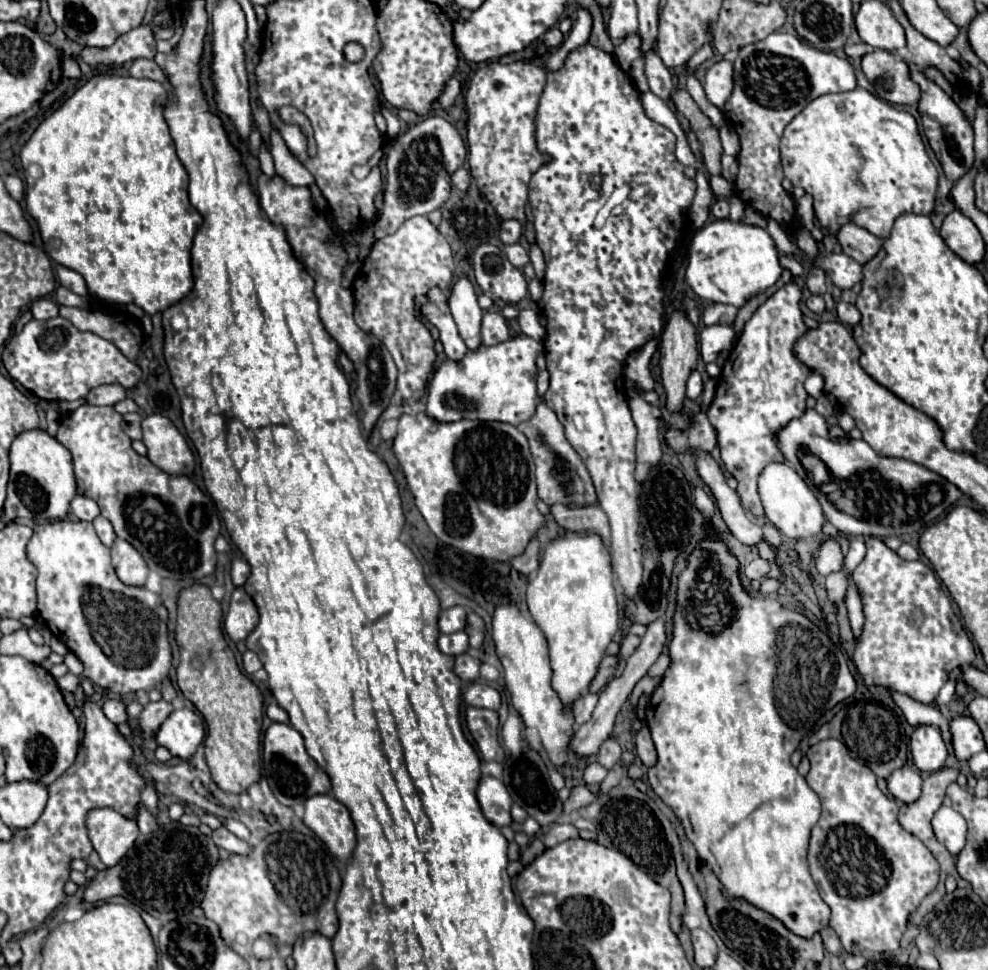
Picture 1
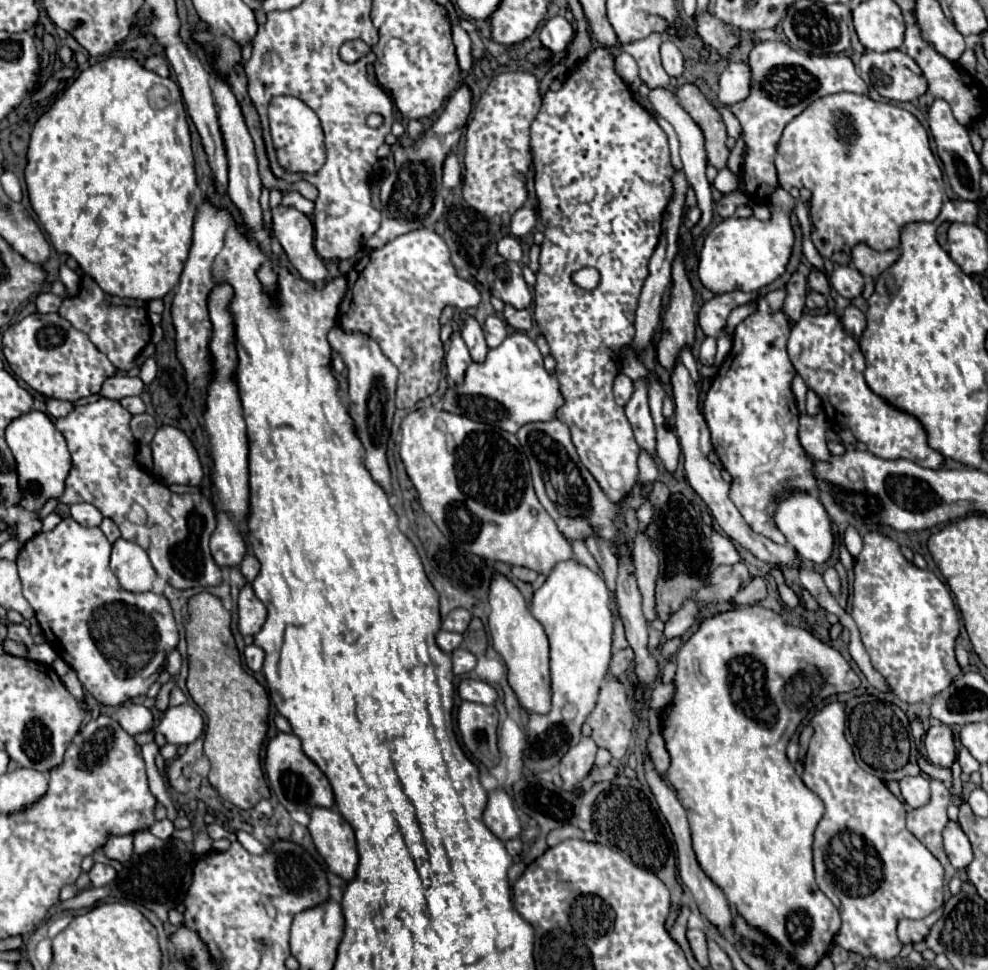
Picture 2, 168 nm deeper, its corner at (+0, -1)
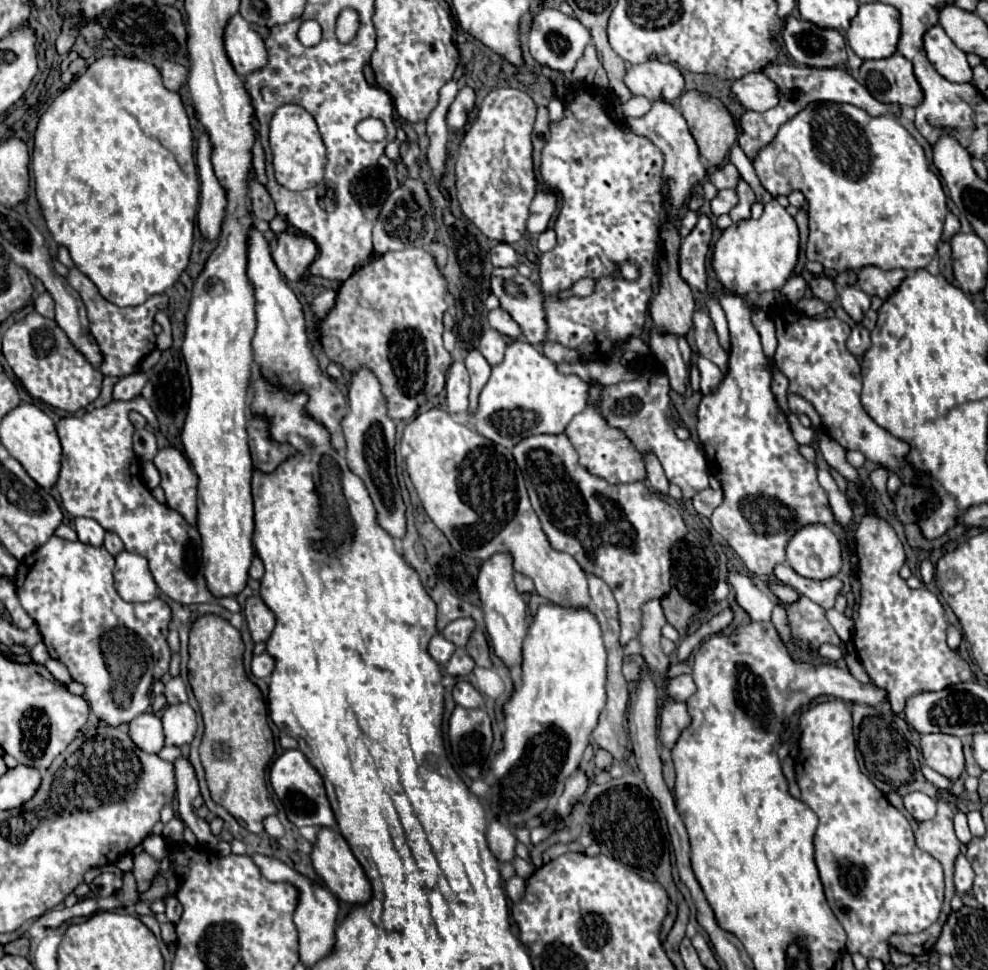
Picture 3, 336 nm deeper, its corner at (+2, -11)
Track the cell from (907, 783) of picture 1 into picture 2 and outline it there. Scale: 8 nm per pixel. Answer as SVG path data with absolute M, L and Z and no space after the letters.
M923 775L917 777L905 777L899 781L901 785L901 795L903 799L913 807L919 809L923 805L929 803L931 799L931 791L929 791L929 779L925 779Z

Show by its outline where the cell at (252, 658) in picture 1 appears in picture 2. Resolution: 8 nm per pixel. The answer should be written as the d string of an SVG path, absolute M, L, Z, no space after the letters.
M249 645L245 649L245 663L251 671L261 671L263 667L263 659L265 659L265 651L257 645Z

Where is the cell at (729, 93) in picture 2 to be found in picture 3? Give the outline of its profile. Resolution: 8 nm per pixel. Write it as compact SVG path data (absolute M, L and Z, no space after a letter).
M761 71L747 73L733 81L731 91L747 111L767 111L777 105L777 85L769 81Z

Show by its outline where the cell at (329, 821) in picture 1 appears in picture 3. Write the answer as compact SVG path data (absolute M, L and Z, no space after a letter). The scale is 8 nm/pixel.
M321 827L317 831L317 841L311 851L311 861L313 861L313 869L317 871L317 875L325 881L325 885L331 889L331 893L335 893L341 901L347 901L351 905L369 901L369 897L371 897L369 879L365 877L359 861L353 857L347 841L343 839L343 835L337 829Z

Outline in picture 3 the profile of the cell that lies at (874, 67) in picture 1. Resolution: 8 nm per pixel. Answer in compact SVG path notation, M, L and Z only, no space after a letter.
M899 53L887 59L863 61L857 81L881 103L917 107L923 101L923 89L915 79L911 61Z

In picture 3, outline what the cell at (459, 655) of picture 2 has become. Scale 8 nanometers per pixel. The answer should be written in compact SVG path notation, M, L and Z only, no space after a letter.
M457 649L453 653L453 657L449 659L445 671L453 677L463 677L463 675L469 675L473 671L473 667L475 667L475 661L463 649Z

